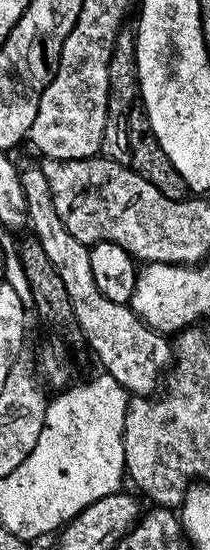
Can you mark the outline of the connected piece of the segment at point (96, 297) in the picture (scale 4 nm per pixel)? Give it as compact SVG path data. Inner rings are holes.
M41 165L23 169L21 176L29 229L34 229L31 230L33 237L37 238L40 248L44 248L68 291L72 312L76 312L89 353L98 357L101 369L121 384L130 396L153 395L172 365L171 339L151 328L127 303L108 300L108 296L100 292L96 276L92 276L90 246L76 240L76 236L64 228L64 220L56 216L56 204L52 204L52 192L48 192L48 180L44 180Z

